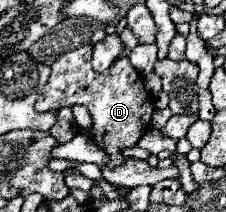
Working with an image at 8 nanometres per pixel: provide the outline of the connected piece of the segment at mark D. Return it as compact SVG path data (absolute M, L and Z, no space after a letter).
M84 44L60 56L60 60L52 64L50 78L36 100L36 110L48 112L48 110L60 110L62 106L74 106L74 104L86 106L90 116L94 118L94 124L88 130L84 130L84 134L110 154L110 164L108 164L110 168L122 166L128 158L124 158L120 150L138 144L144 130L150 128L154 106L152 102L148 102L148 92L144 90L142 76L136 72L136 68L130 64L128 58L118 58L108 68L108 72L102 74L94 72L90 60L92 60L92 44Z

